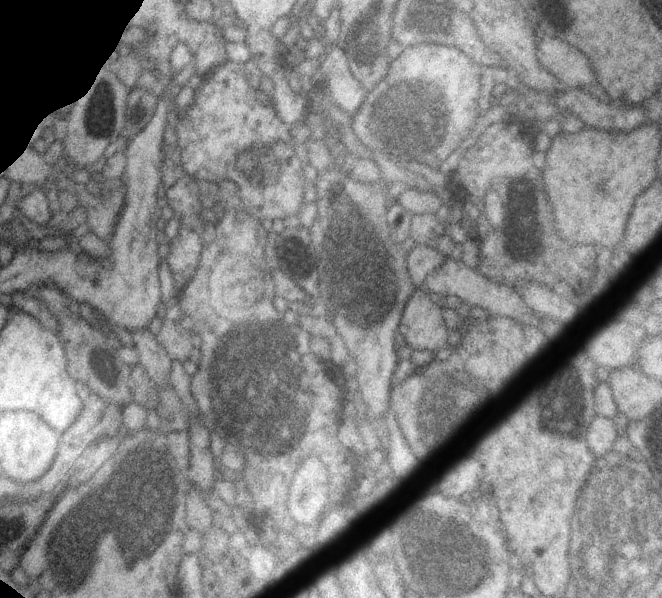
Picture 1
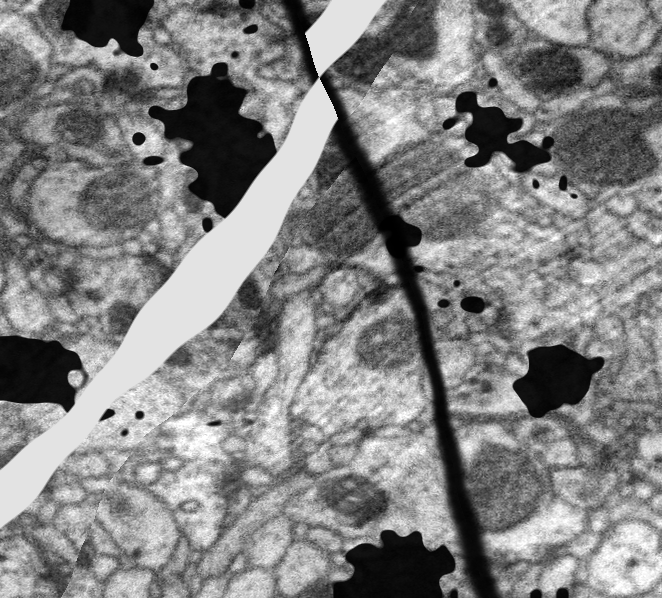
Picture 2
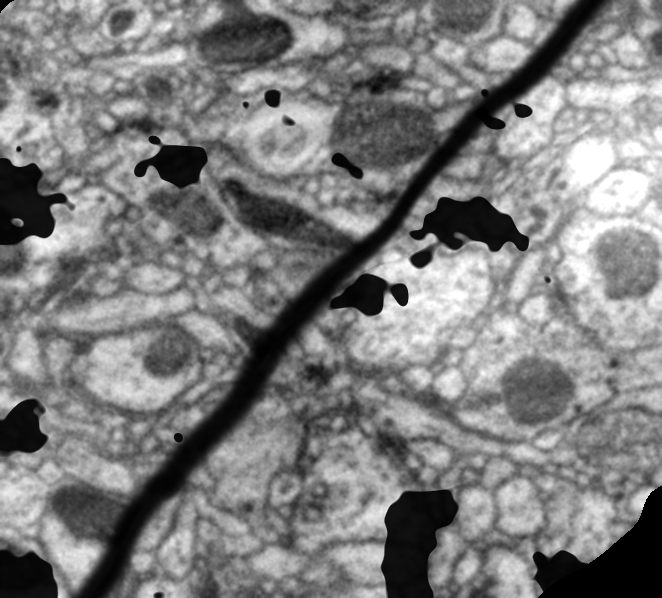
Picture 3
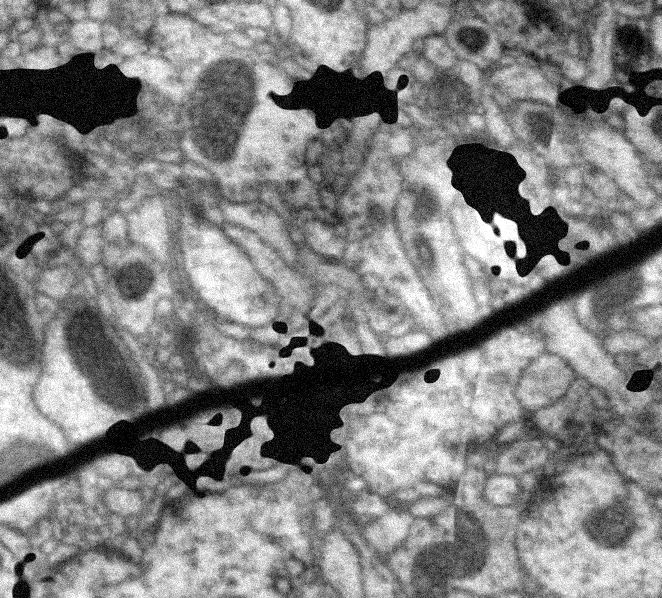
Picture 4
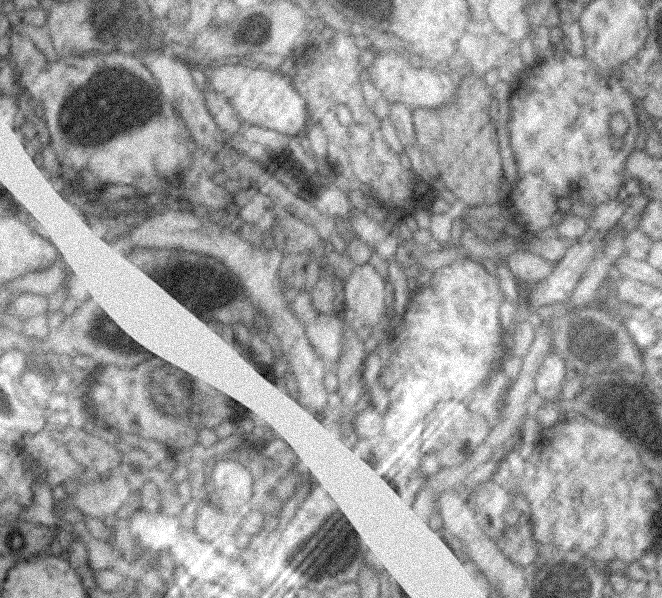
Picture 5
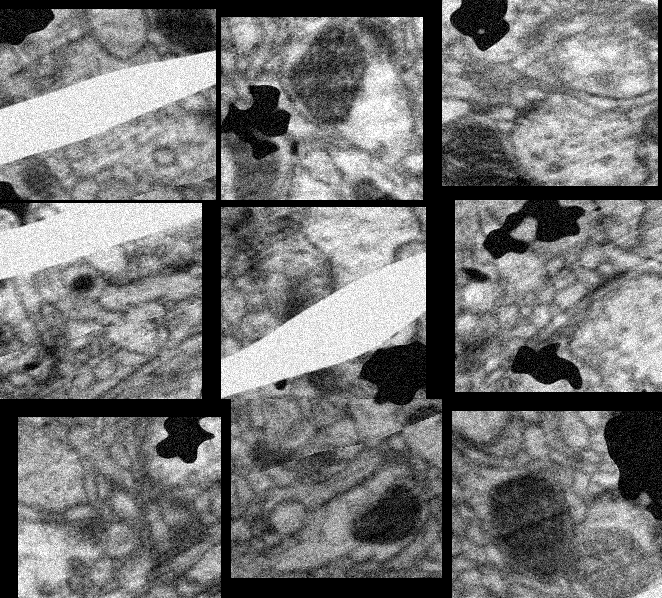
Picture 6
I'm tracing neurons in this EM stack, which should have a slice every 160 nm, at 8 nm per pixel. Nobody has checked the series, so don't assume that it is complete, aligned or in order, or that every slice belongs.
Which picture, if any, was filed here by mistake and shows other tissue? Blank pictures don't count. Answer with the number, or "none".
none

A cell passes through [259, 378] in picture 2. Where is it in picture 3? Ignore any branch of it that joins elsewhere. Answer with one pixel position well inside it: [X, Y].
[314, 340]

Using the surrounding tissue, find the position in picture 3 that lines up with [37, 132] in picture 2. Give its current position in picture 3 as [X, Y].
[47, 340]

